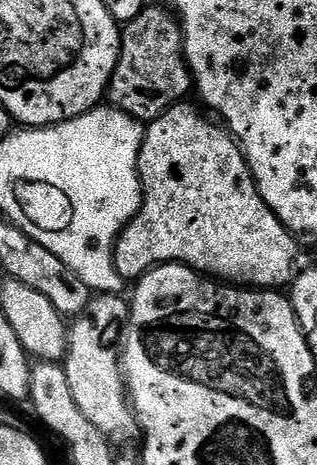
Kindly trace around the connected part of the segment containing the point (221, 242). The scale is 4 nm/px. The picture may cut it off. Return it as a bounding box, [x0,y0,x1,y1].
[115,103,297,291]

